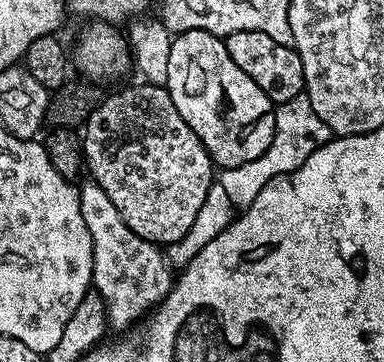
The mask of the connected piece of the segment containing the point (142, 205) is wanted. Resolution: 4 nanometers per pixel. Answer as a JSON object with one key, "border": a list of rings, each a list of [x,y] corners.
{"border":[[[140,84],[131,85],[128,89],[123,89],[120,93],[113,94],[112,97],[111,94],[104,96],[98,107],[89,115],[87,124],[81,133],[83,159],[90,180],[99,185],[101,191],[105,191],[105,195],[109,195],[109,200],[112,201],[113,207],[117,207],[121,219],[125,219],[125,223],[129,223],[131,230],[141,239],[152,241],[152,243],[160,247],[170,247],[187,234],[189,227],[193,227],[193,219],[199,217],[201,203],[206,202],[205,195],[209,195],[209,187],[213,184],[213,162],[210,155],[207,154],[206,147],[201,143],[201,139],[197,139],[197,135],[189,127],[189,123],[185,123],[185,119],[181,119],[181,115],[177,111],[177,107],[173,107],[173,99],[167,94],[166,88],[162,85]]]}

